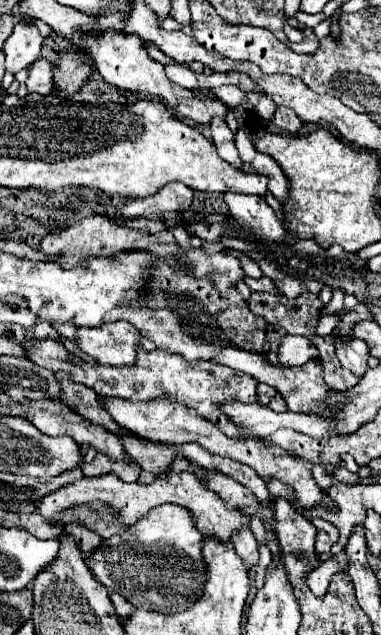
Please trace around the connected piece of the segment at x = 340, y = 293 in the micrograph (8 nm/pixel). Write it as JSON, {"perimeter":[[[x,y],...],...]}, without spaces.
{"perimeter":[[[343,289],[333,290],[333,297],[327,307],[321,311],[321,315],[337,314],[344,307],[345,293]]]}

